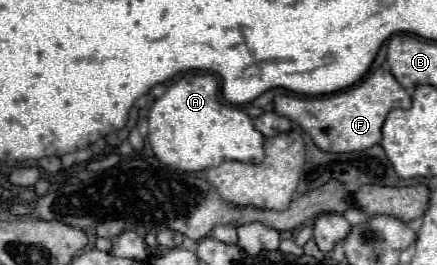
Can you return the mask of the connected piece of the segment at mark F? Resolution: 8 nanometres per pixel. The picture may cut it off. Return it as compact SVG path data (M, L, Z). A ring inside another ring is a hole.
M376 69L362 83L326 97L306 97L281 94L274 97L274 111L298 121L298 125L312 137L318 149L328 153L358 153L370 149L382 139L382 123L388 111L394 108L409 109L411 96L394 79L390 71Z

